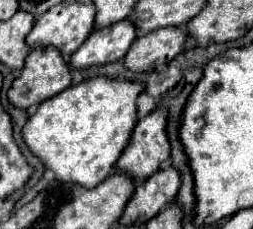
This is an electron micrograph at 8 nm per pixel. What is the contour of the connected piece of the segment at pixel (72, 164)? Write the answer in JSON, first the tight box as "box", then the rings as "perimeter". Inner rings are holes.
{"box":[24,77,144,187],"perimeter":[[[92,77],[40,103],[38,111],[24,125],[24,141],[38,155],[46,169],[56,171],[60,181],[72,181],[82,187],[96,187],[114,169],[126,149],[138,123],[138,95],[144,83],[114,77]]]}

